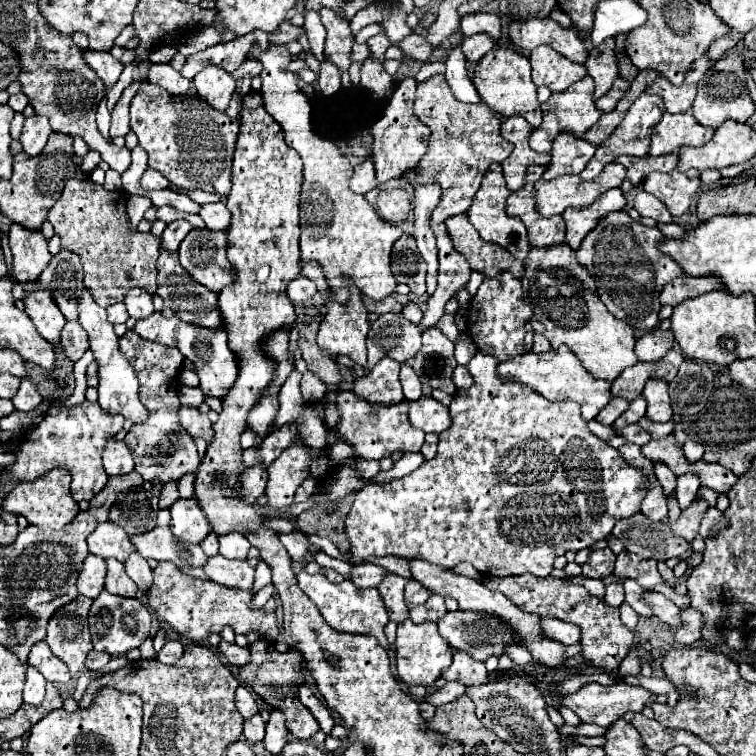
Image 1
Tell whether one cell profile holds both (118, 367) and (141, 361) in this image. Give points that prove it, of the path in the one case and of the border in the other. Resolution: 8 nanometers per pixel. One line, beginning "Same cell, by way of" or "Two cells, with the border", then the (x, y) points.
Two cells, with the border (119, 338), (120, 353), (130, 362), (131, 368), (133, 368), (138, 378), (139, 398), (142, 405), (147, 409), (147, 419), (142, 424), (134, 424)

